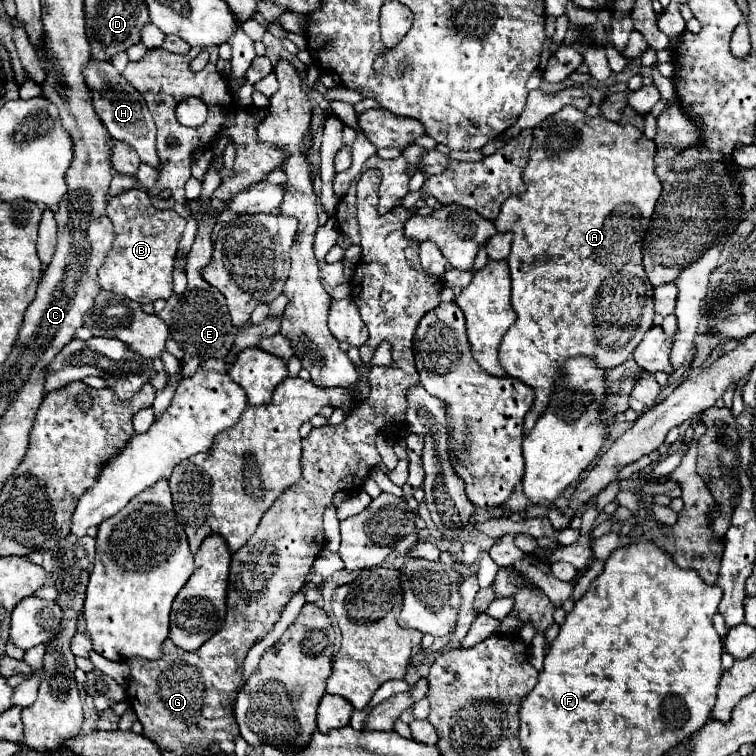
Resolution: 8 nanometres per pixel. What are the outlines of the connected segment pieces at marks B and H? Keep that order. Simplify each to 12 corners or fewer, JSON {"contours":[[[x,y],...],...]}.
{"contours":[[[129,189],[105,213],[115,243],[101,289],[137,303],[173,295],[185,229]],[[109,61],[83,67],[115,141],[157,167],[155,123]]]}

